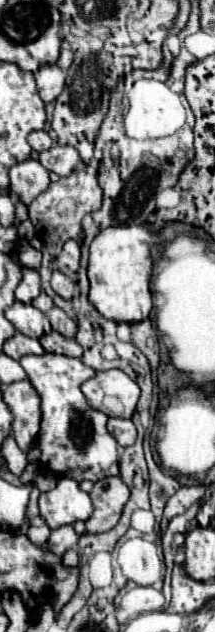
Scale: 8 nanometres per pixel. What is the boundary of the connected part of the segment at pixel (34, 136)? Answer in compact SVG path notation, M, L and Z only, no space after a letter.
M37 130L37 132L31 132L27 140L29 140L31 148L33 148L33 150L37 150L37 152L49 150L49 148L53 146L53 140L49 138L49 134L47 134L45 130Z

